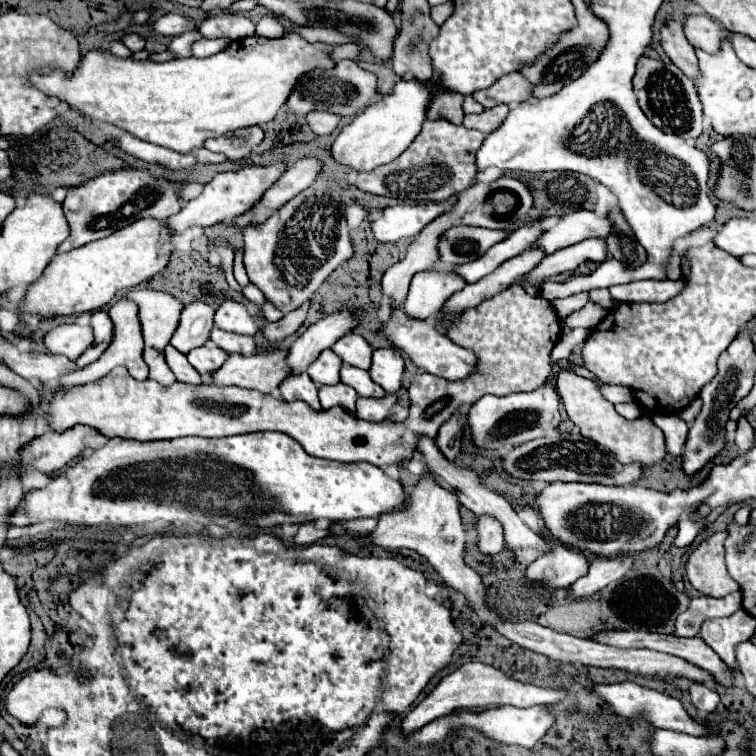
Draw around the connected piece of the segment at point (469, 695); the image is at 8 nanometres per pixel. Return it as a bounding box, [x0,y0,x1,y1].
[399,663,569,735]

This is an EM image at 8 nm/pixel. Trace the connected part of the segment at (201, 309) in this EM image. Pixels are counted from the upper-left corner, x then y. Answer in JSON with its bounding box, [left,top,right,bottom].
[173,301,215,353]

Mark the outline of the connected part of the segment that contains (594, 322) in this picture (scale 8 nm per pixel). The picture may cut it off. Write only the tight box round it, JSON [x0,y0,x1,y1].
[563,301,609,329]

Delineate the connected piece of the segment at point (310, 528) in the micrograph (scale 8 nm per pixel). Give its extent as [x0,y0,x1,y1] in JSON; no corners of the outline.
[293,523,327,547]

